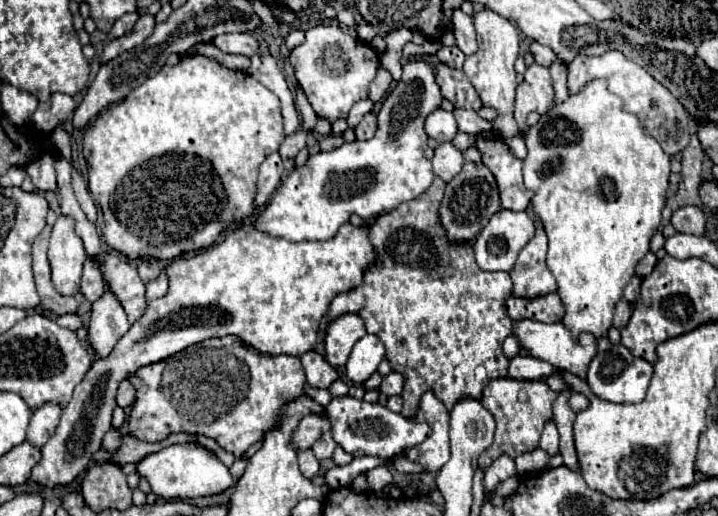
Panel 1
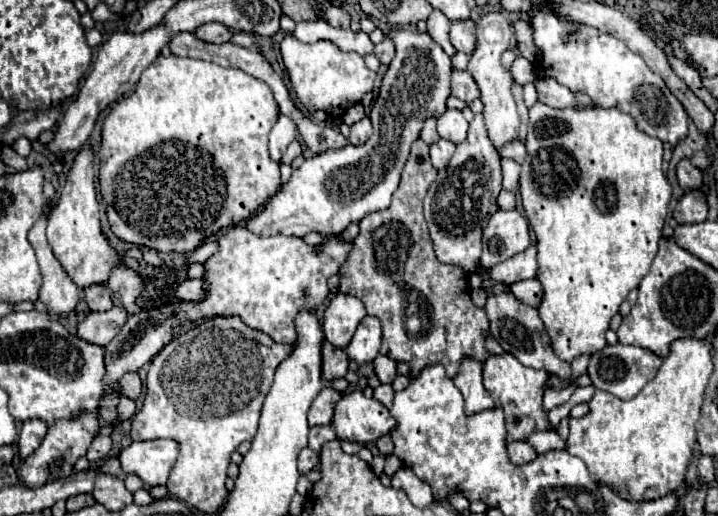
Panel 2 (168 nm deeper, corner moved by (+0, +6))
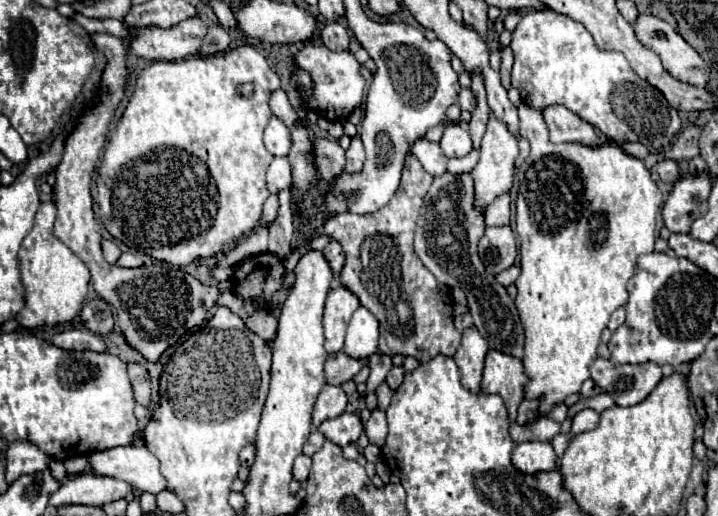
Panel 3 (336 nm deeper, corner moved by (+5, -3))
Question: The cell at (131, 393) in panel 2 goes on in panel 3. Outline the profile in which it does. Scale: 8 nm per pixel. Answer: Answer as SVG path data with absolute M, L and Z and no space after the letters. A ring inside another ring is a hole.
M128 363L128 375L130 375L132 387L134 387L136 403L148 407L152 403L152 399L150 399L150 373L138 363Z

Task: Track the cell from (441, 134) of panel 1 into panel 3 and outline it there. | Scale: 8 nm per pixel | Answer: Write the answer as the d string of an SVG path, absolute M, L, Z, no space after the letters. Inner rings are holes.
M448 125L440 141L440 147L446 157L466 157L472 151L470 133L460 125Z

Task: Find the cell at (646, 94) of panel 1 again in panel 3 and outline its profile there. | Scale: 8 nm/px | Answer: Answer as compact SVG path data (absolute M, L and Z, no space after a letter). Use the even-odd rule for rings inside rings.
M538 9L528 11L518 27L512 33L514 51L514 67L512 67L512 87L520 91L520 97L526 105L544 111L548 105L564 105L590 125L602 131L608 139L614 139L616 143L626 141L640 141L648 147L654 147L660 151L664 145L670 143L670 139L680 131L680 117L678 111L672 109L666 101L666 97L652 87L648 81L640 79L630 67L624 55L614 51L602 51L596 47L592 35L588 35L586 27L580 27L574 19L568 15L556 13L552 9Z

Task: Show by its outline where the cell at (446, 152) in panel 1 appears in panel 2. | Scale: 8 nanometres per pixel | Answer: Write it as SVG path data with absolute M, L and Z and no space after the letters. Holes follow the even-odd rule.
M445 138L437 140L435 144L431 144L431 162L433 162L433 166L435 166L437 170L443 170L443 168L449 164L451 156L455 154L455 148L457 148L457 146L455 146L453 142L445 140Z

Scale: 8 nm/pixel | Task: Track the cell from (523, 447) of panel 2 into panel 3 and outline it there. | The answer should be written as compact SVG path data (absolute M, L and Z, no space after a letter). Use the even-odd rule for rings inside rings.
M528 441L528 443L518 443L514 447L512 463L516 469L532 475L540 471L554 471L558 467L558 457L552 449L552 443Z

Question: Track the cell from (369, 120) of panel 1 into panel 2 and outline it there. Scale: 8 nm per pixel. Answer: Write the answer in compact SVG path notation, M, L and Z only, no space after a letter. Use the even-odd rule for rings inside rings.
M365 116L365 118L361 118L359 122L355 122L355 124L351 126L349 142L351 142L351 144L363 144L363 142L369 138L369 134L373 134L373 126L371 126L371 120Z

